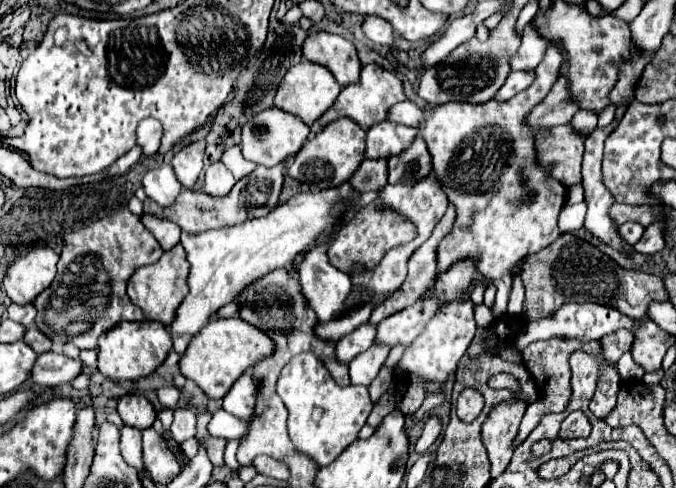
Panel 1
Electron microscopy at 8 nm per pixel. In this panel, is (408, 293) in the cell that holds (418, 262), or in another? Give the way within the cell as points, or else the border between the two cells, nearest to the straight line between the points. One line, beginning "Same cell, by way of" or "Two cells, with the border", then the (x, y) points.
Same cell, by way of (410, 278)

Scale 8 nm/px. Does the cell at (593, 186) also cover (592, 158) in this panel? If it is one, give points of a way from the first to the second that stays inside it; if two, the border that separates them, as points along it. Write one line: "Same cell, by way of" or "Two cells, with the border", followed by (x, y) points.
Same cell, by way of (588, 172)

